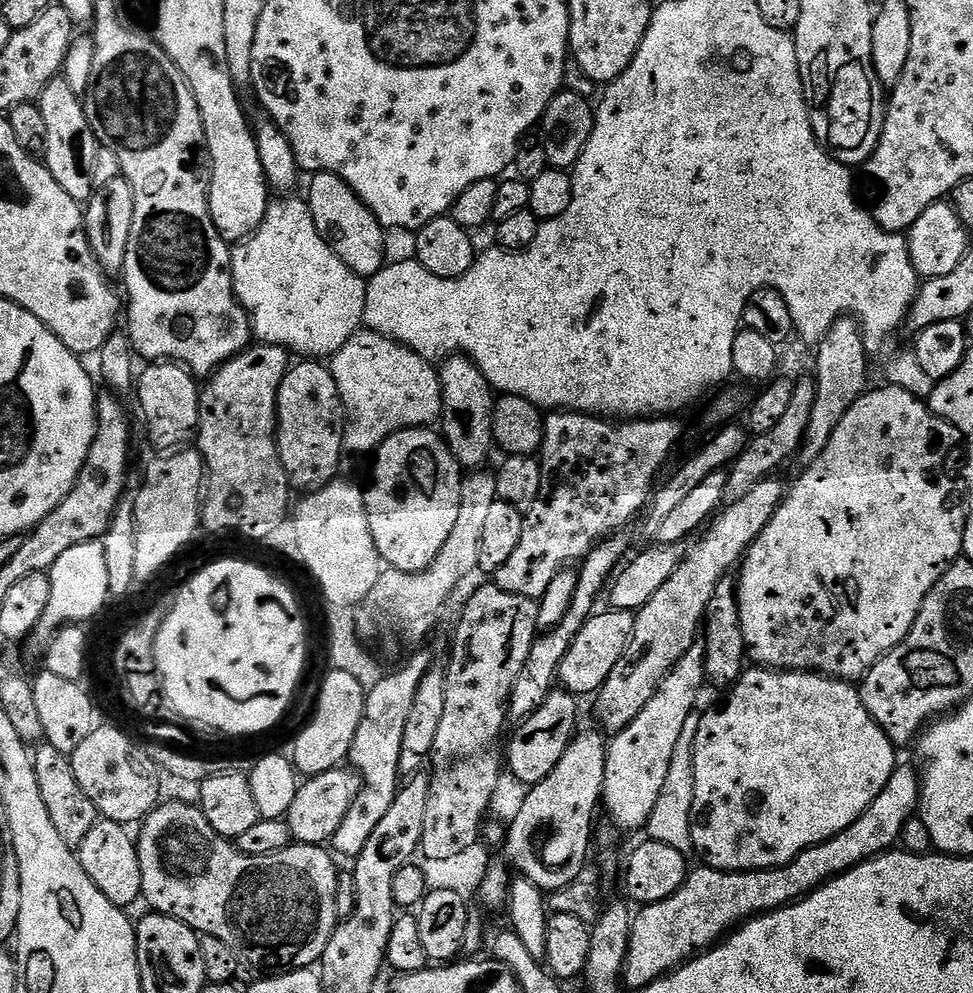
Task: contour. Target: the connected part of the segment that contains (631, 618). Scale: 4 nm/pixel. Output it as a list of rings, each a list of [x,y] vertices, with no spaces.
[[[597,611],[584,623],[578,638],[570,646],[570,650],[566,650],[566,658],[562,658],[558,677],[559,687],[563,691],[571,692],[577,698],[588,695],[591,697],[593,694],[599,693],[606,678],[610,678],[610,670],[614,670],[614,666],[618,666],[618,658],[622,658],[636,629],[636,618],[633,613],[607,611]]]

